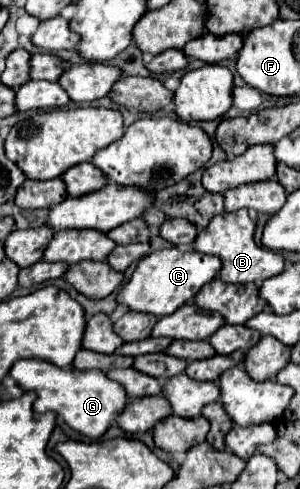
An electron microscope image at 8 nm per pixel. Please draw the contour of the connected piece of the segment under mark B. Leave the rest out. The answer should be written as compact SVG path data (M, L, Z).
M240 209L234 213L224 211L222 215L216 215L210 225L198 233L194 241L194 249L208 255L218 255L222 259L222 271L220 277L226 283L256 283L260 285L264 279L278 275L284 269L284 257L278 251L266 249L258 243L254 243L254 229L256 223L250 219L248 209Z

